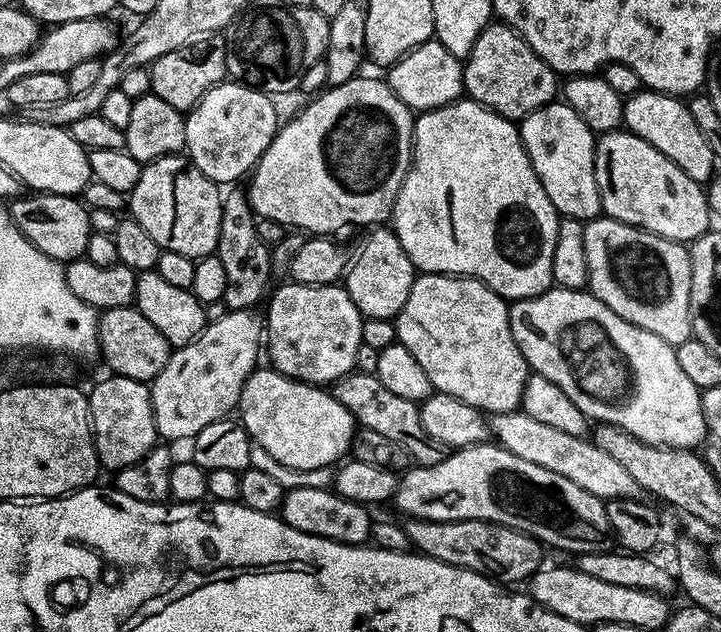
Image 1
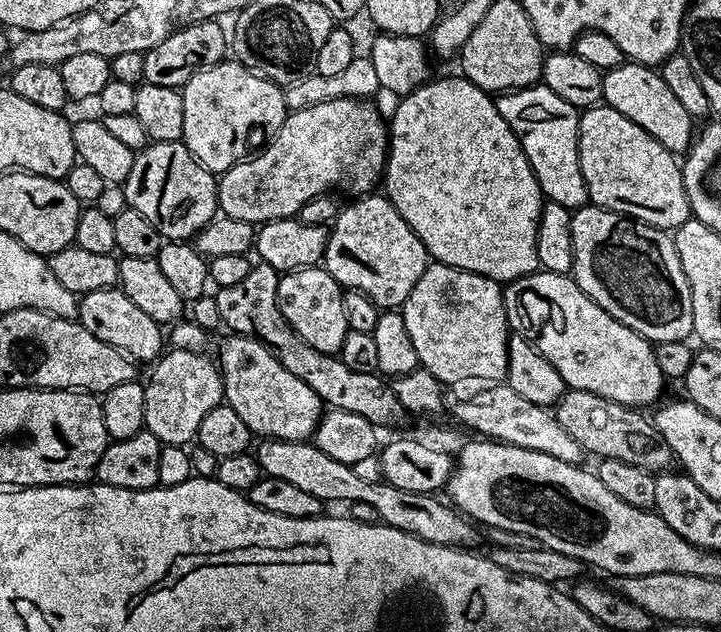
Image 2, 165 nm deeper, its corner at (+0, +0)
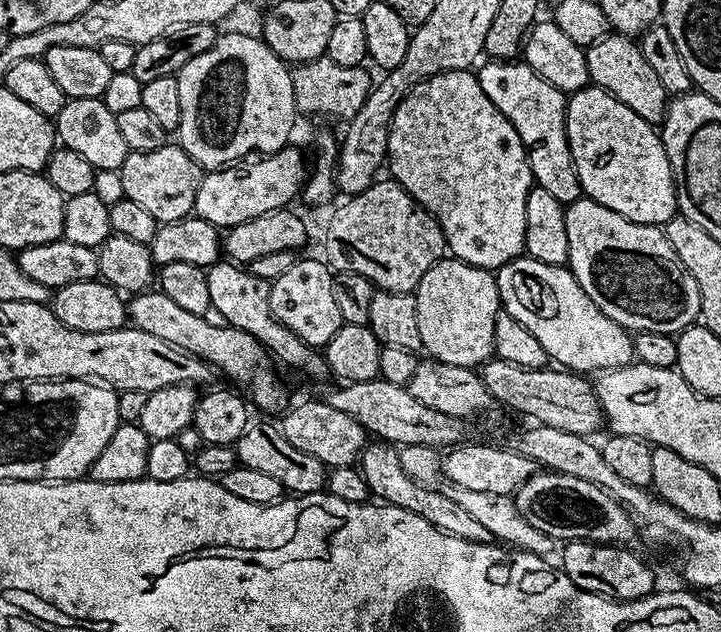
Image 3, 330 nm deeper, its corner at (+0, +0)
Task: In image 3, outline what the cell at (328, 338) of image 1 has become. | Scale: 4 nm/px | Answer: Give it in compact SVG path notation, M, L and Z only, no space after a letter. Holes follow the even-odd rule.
M297 259L295 264L286 270L270 284L270 310L282 326L294 330L302 342L312 345L313 348L323 349L338 334L342 323L338 314L338 301L334 298L332 282L334 273L323 259Z

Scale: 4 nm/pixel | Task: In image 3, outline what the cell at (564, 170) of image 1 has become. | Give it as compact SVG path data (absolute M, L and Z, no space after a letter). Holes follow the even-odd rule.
M489 59L487 63L479 65L480 85L482 90L486 90L486 98L490 98L490 102L494 102L499 112L512 123L514 130L518 130L518 138L522 138L528 150L528 165L535 187L547 190L565 206L581 199L580 179L572 161L564 125L565 93L550 86L546 78L539 76L526 63L494 59Z

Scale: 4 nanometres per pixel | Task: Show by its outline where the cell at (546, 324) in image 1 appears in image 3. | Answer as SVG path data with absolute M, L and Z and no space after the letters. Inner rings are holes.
M521 254L495 269L494 275L503 311L522 322L561 369L577 374L599 374L633 363L632 336L590 302L586 290L578 286L567 267L538 262Z

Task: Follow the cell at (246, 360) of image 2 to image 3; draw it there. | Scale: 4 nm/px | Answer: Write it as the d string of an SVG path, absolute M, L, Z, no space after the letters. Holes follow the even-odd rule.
M159 290L135 293L127 301L126 307L131 327L146 334L154 334L154 338L162 338L162 342L189 352L213 369L221 368L234 383L241 384L236 386L248 388L247 399L253 405L256 403L262 411L279 413L285 407L284 388L279 378L267 368L269 353L250 334L237 328L210 326L210 322L206 322L203 316L182 310L182 306L177 306Z

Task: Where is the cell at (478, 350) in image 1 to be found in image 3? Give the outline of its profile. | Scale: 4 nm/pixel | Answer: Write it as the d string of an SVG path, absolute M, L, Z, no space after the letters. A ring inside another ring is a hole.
M441 258L418 282L415 290L416 318L418 320L418 334L420 348L431 359L441 360L450 366L462 366L475 369L485 360L493 359L496 351L494 342L494 318L501 312L500 291L496 285L496 277L487 268L479 268L455 258Z

